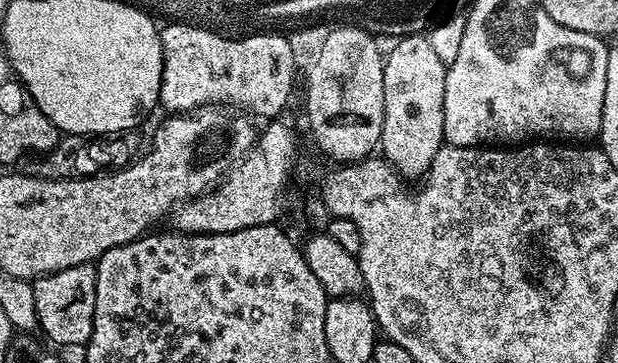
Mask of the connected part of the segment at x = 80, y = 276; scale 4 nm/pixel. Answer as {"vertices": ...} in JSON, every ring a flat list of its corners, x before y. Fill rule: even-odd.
{"vertices":[[92,263,74,265,70,269,42,275,33,282,39,330,44,330,56,343,87,344,94,329,94,297,97,270]]}

